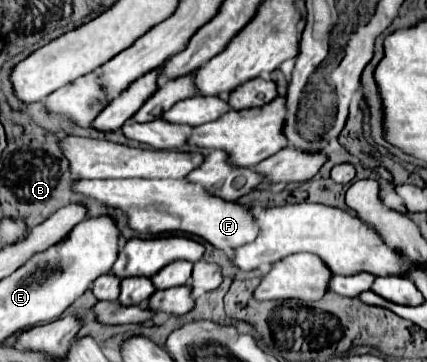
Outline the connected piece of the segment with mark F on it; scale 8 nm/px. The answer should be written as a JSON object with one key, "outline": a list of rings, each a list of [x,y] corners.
{"outline":[[[78,180],[74,184],[74,192],[96,198],[102,204],[122,208],[128,214],[130,228],[148,236],[184,232],[208,240],[214,248],[234,250],[252,242],[260,230],[250,208],[212,196],[202,184],[192,184],[188,180]]]}

